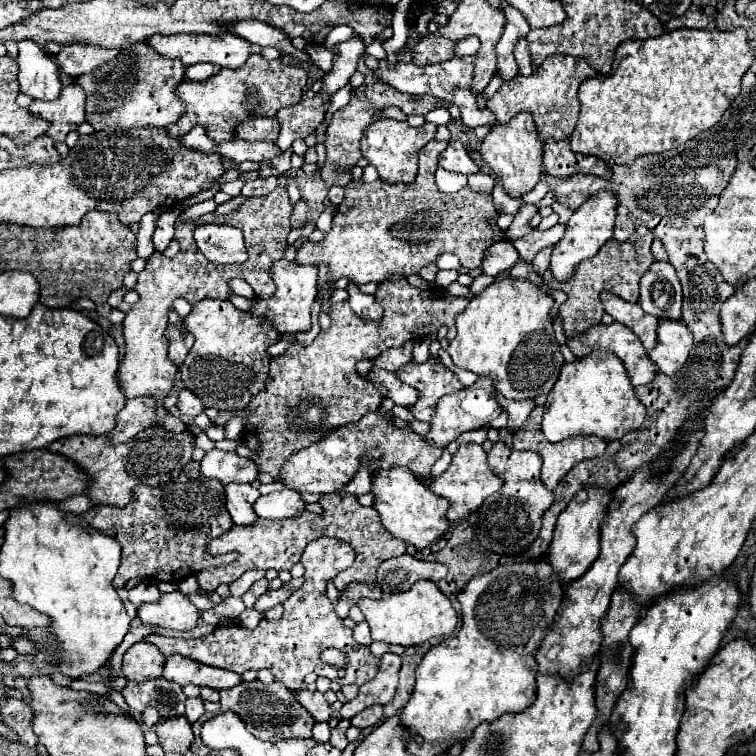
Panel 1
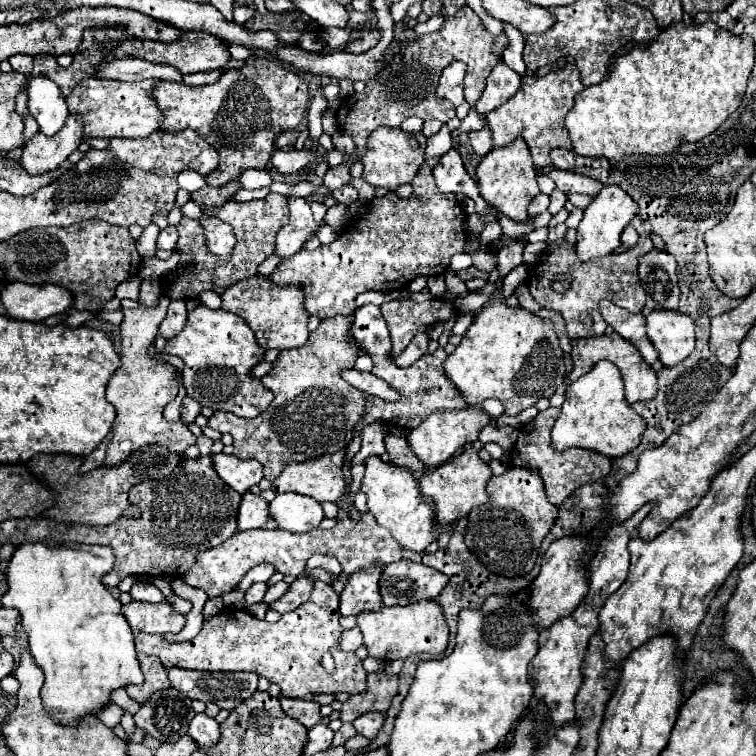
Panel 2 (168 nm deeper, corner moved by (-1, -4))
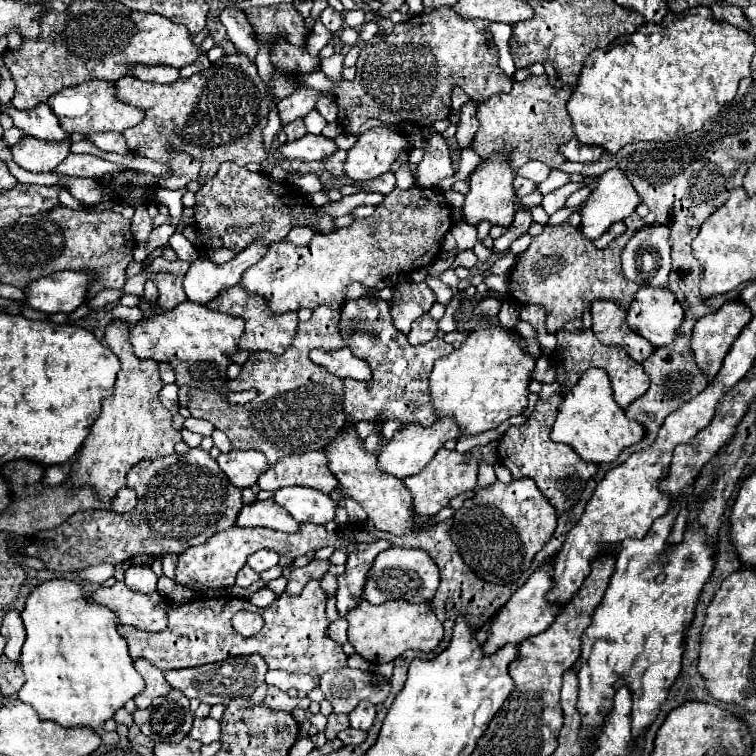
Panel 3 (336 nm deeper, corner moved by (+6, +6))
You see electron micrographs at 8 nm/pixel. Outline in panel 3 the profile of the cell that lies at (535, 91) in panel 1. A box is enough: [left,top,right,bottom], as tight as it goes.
[473,74,575,170]

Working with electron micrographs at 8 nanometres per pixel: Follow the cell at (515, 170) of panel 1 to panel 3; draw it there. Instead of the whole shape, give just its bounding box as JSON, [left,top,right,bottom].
[463,154,517,226]

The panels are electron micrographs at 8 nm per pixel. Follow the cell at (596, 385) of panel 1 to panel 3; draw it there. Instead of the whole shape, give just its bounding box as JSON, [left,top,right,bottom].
[551,370,643,464]

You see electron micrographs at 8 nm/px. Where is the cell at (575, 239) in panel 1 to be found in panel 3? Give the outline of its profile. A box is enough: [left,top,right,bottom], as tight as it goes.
[579,170,641,240]

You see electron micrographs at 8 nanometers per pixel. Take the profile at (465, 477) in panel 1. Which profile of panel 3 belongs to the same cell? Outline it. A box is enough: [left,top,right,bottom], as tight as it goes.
[405,448,477,516]

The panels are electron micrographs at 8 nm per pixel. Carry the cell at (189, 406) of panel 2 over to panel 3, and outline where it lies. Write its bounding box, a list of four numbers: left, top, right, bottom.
[159,384,179,414]

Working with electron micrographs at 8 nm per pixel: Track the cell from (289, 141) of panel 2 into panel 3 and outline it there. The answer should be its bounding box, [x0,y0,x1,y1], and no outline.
[283,118,307,142]

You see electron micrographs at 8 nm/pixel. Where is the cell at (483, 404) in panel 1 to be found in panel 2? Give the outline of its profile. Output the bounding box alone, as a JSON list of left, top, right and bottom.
[408,408,492,468]

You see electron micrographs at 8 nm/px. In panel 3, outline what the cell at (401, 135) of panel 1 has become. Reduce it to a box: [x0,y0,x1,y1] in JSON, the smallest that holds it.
[345,128,407,182]

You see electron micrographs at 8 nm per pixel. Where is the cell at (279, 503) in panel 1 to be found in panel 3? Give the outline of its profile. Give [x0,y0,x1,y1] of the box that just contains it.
[275,486,337,526]

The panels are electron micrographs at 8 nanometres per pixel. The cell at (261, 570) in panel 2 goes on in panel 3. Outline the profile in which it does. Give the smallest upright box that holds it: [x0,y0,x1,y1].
[247,550,279,572]

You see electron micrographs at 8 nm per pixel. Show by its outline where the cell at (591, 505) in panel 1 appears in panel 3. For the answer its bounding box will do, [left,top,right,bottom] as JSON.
[483,562,561,656]

